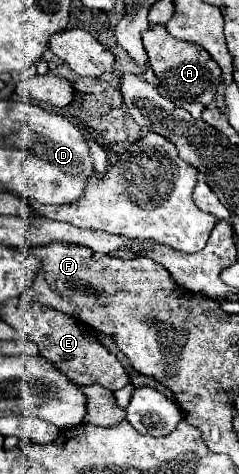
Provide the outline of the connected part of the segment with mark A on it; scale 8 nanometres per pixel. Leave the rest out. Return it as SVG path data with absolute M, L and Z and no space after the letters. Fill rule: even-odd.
M152 25L150 29L146 29L142 33L142 41L148 53L148 65L154 69L156 77L160 79L160 87L172 101L200 101L202 105L214 101L218 85L222 83L220 67L204 47L190 41L174 39L164 25Z

